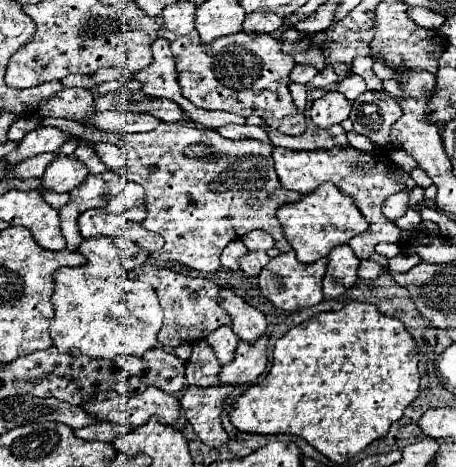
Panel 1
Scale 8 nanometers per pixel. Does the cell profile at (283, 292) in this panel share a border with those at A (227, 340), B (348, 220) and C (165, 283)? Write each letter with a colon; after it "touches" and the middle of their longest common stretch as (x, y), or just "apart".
A: apart
B: touches (305, 263)
C: apart

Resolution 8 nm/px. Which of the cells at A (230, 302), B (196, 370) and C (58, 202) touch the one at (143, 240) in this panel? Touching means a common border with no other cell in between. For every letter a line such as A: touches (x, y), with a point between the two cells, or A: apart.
A: apart
B: apart
C: apart

